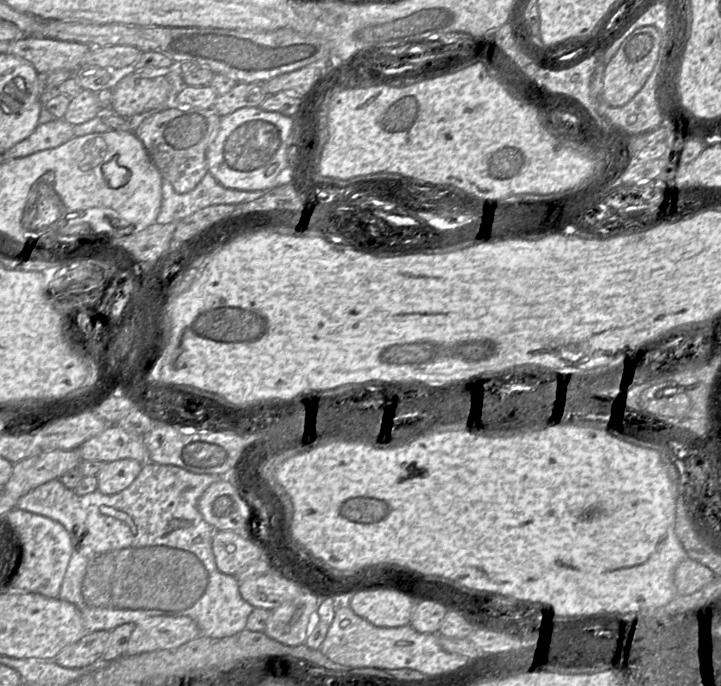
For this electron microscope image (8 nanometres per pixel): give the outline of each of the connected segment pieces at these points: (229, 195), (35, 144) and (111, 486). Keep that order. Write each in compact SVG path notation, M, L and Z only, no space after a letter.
M207 173L190 192L177 193L169 181L162 181L162 203L156 223L178 223L181 219L211 205L239 204L250 202L265 195L268 191L243 191L224 187L211 174Z
M54 119L38 125L31 135L1 155L3 161L26 157L38 151L58 147L72 137L74 137L73 125L64 119Z
M122 459L106 463L96 474L97 490L112 495L126 489L136 479L142 464L132 459Z

